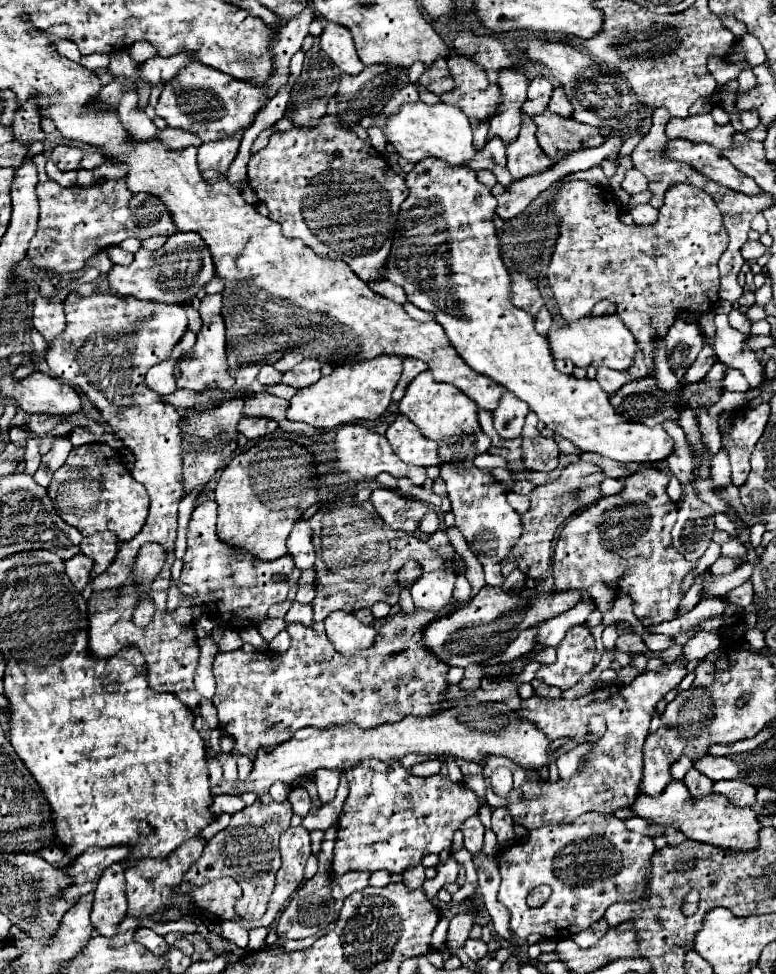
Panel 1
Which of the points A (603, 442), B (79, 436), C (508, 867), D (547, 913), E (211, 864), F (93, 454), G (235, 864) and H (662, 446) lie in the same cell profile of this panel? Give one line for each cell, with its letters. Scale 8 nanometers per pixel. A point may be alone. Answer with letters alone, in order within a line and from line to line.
A H
B
C D
E G
F

